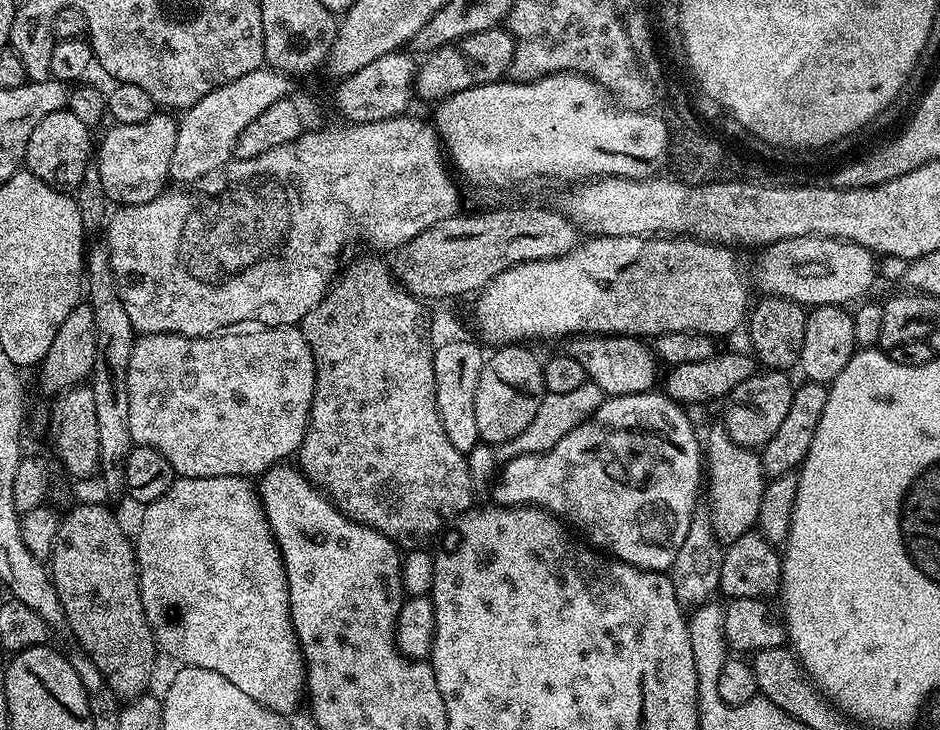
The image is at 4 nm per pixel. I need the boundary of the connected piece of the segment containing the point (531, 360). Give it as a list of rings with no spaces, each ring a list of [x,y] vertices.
[[[512,342],[500,346],[496,353],[489,355],[482,366],[482,374],[478,374],[478,391],[474,394],[474,422],[478,425],[481,441],[490,445],[510,442],[510,438],[518,438],[530,422],[534,422],[534,414],[538,414],[538,406],[542,406],[544,391],[544,366],[541,357],[536,357],[528,348],[520,348],[519,343]]]

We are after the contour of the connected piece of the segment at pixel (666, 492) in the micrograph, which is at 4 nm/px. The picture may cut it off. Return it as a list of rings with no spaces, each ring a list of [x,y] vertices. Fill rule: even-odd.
[[[659,391],[639,392],[633,396],[609,396],[602,406],[582,426],[570,430],[558,446],[554,446],[549,452],[539,452],[529,456],[519,456],[507,461],[499,469],[498,475],[490,489],[490,496],[493,496],[495,503],[500,506],[531,506],[543,508],[546,512],[551,512],[553,516],[559,518],[565,525],[577,528],[580,532],[588,535],[588,540],[592,544],[597,544],[600,548],[605,548],[609,552],[609,557],[615,558],[621,564],[628,564],[632,568],[643,568],[645,572],[667,573],[671,569],[678,546],[682,546],[682,541],[686,539],[686,530],[690,530],[692,516],[698,510],[696,495],[700,492],[700,466],[702,470],[702,444],[696,441],[696,432],[692,429],[692,424],[688,421],[688,416],[683,407],[674,400],[669,400],[667,395]]]

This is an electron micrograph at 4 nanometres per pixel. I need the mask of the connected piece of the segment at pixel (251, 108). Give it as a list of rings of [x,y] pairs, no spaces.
[[[265,66],[250,74],[242,74],[242,78],[226,86],[218,86],[218,90],[190,105],[176,126],[178,142],[174,142],[174,158],[170,158],[171,179],[180,183],[177,185],[188,186],[184,184],[192,184],[218,171],[224,163],[225,167],[233,159],[242,130],[246,130],[250,121],[258,118],[266,106],[289,95],[288,83],[287,75]]]

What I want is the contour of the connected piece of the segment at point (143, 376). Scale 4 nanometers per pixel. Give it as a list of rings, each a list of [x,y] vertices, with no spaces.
[[[264,326],[256,330],[260,332],[244,331],[248,330],[228,330],[215,336],[141,335],[134,354],[130,354],[126,386],[132,443],[158,450],[177,477],[259,478],[300,451],[308,419],[312,417],[316,385],[314,354],[296,326]]]

